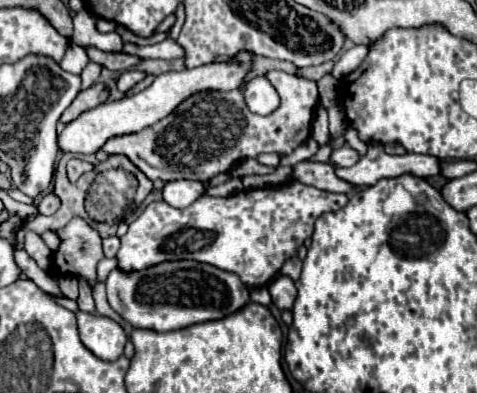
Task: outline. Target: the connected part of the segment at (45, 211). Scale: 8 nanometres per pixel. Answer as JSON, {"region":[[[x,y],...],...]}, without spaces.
{"region":[[[50,193],[50,195],[46,195],[46,197],[40,201],[38,211],[40,211],[42,215],[52,215],[52,213],[58,209],[58,205],[60,205],[60,201],[54,199],[54,193]]]}

